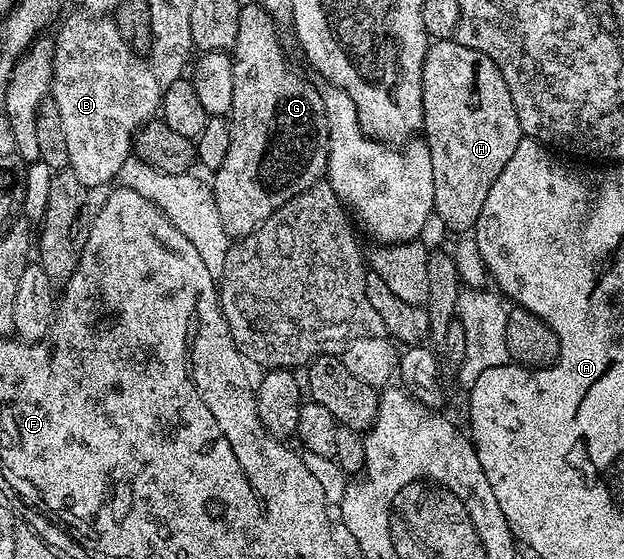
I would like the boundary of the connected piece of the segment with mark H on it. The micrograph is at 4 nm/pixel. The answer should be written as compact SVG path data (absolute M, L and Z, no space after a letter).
M435 39L428 44L421 83L423 84L421 133L429 147L429 155L433 159L434 216L440 217L451 229L474 230L481 215L481 207L485 207L485 199L489 199L489 187L497 183L497 175L505 171L505 163L513 159L513 151L517 151L517 143L523 137L523 128L519 125L517 111L509 95L509 87L501 71L493 63L493 59L489 59L489 55L465 47L454 39Z

